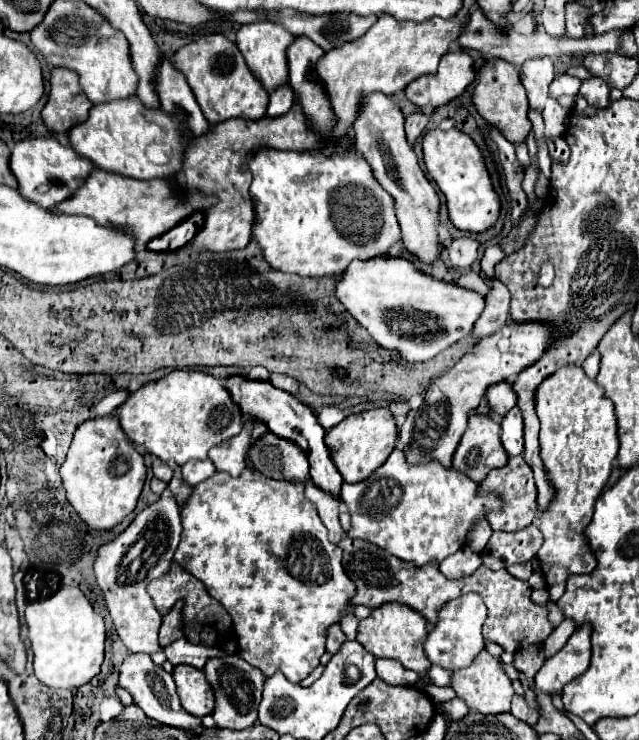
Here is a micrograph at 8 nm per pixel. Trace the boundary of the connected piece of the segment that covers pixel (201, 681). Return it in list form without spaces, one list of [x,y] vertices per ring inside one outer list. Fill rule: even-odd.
[[[176,665],[172,671],[182,707],[196,717],[212,713],[214,695],[204,673],[192,665]]]

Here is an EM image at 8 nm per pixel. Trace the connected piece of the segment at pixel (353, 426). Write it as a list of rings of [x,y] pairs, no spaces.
[[[370,409],[358,415],[348,415],[326,433],[328,451],[346,483],[360,483],[362,479],[370,477],[388,459],[396,445],[396,439],[398,429],[388,409]]]

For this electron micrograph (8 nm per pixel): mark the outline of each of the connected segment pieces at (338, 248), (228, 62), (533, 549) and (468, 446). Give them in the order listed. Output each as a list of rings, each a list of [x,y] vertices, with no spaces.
[[[260,149],[250,159],[256,227],[252,237],[260,243],[264,259],[278,271],[304,277],[336,277],[352,259],[370,259],[386,255],[400,239],[400,227],[394,215],[394,199],[378,185],[370,165],[358,153],[322,153],[322,151],[276,151]]]
[[[214,33],[214,35],[208,35],[204,39],[184,45],[182,49],[176,51],[172,65],[182,75],[186,75],[186,81],[192,93],[196,95],[204,117],[212,125],[228,121],[228,119],[252,119],[254,121],[266,115],[268,93],[248,71],[244,57],[238,51],[236,43],[226,39],[224,35]]]
[[[536,525],[522,531],[494,531],[482,551],[482,561],[490,569],[506,569],[514,563],[528,563],[542,545],[542,533]]]
[[[474,411],[468,419],[468,429],[456,447],[452,465],[480,483],[494,467],[504,467],[506,461],[508,455],[500,441],[500,423],[490,415]]]

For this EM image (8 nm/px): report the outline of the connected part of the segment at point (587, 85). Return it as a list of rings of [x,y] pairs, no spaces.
[[[596,77],[586,79],[586,81],[582,81],[582,85],[580,85],[580,95],[582,95],[590,105],[600,107],[600,109],[604,109],[604,107],[610,105],[608,93],[610,93],[610,87],[608,87],[602,79],[596,79]]]

